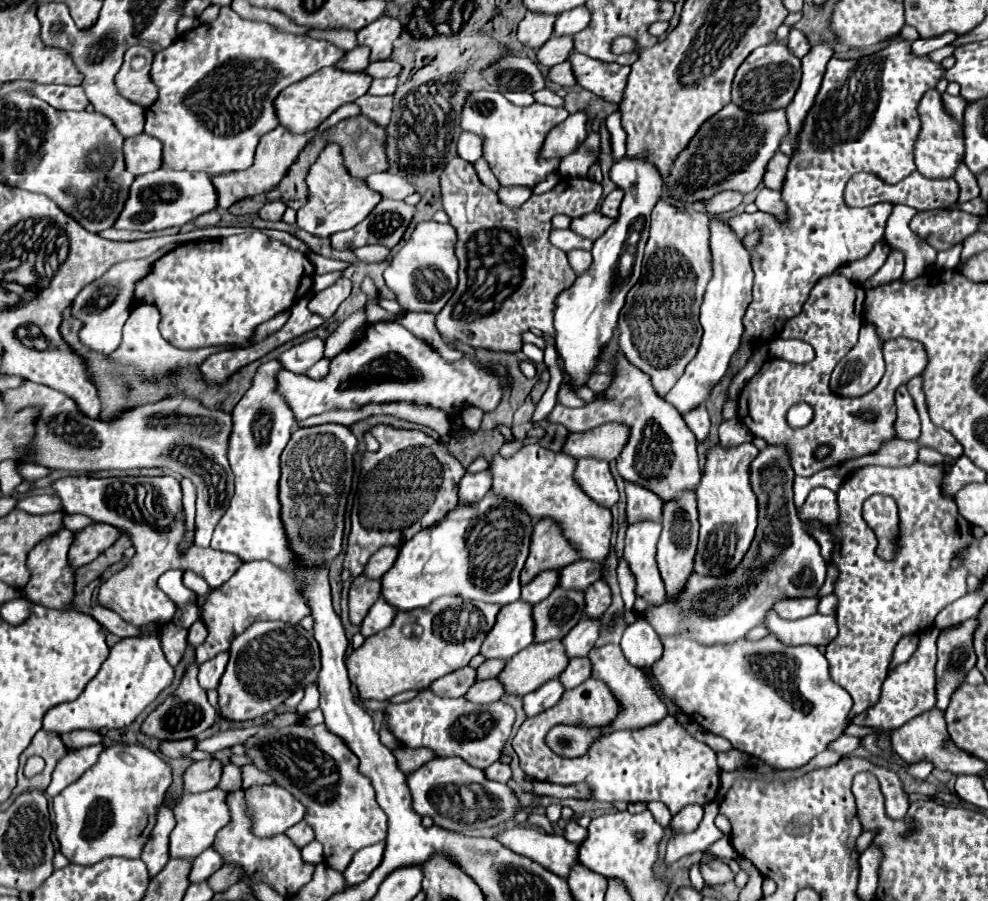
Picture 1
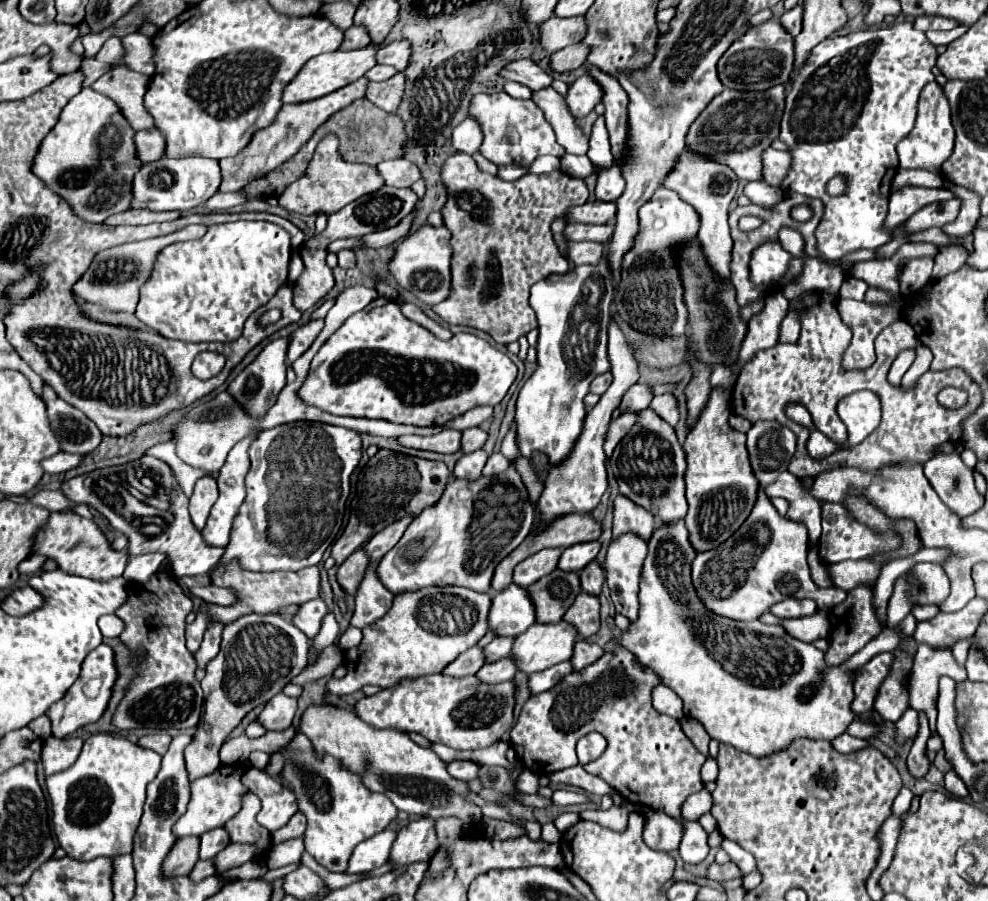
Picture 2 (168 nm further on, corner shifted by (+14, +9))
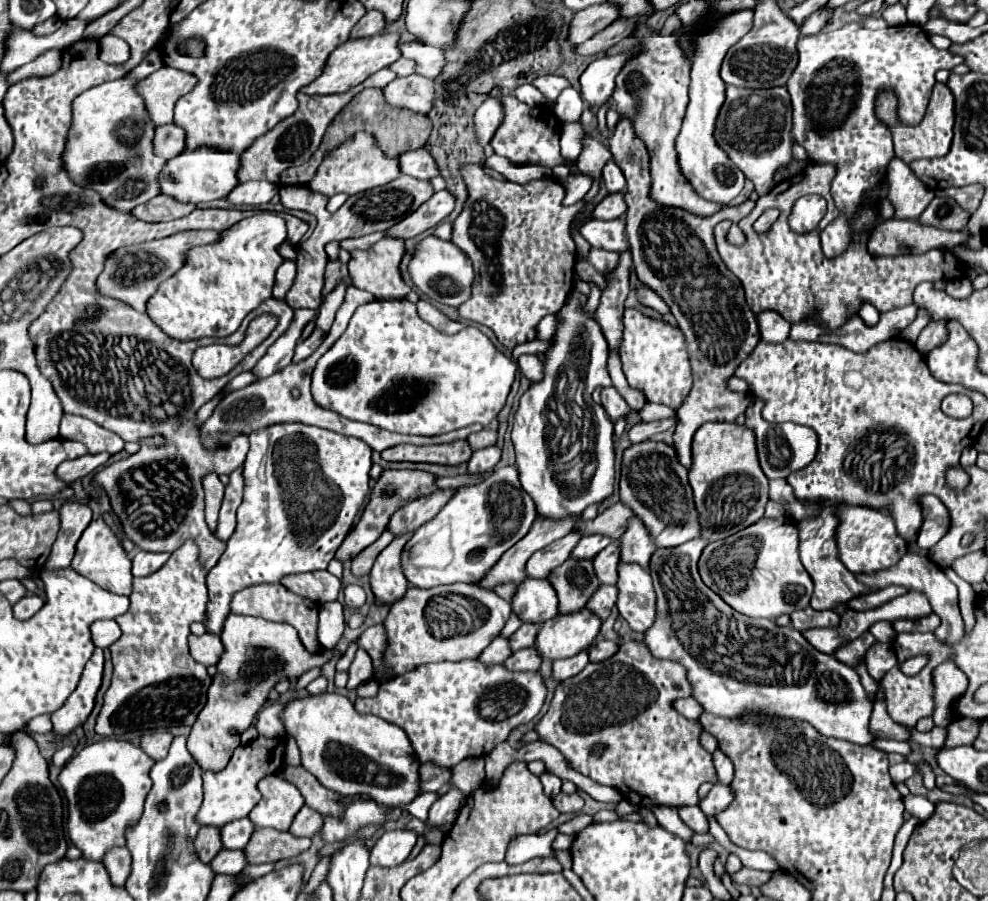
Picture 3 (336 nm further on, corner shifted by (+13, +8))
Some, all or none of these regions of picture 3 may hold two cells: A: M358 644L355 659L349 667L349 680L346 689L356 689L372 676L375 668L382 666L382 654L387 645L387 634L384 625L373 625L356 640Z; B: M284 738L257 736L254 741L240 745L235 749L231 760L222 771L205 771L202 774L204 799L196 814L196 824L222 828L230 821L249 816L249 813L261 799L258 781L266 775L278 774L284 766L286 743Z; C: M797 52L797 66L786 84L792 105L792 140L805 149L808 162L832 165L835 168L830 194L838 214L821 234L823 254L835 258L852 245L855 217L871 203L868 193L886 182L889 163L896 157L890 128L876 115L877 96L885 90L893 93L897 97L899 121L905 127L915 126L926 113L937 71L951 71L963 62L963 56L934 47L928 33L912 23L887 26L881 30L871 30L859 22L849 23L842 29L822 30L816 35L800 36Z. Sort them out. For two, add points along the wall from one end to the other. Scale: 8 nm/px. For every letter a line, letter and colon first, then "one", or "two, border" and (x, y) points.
A: two, border (359, 648), (361, 647), (370, 657), (375, 667)
B: one
C: one

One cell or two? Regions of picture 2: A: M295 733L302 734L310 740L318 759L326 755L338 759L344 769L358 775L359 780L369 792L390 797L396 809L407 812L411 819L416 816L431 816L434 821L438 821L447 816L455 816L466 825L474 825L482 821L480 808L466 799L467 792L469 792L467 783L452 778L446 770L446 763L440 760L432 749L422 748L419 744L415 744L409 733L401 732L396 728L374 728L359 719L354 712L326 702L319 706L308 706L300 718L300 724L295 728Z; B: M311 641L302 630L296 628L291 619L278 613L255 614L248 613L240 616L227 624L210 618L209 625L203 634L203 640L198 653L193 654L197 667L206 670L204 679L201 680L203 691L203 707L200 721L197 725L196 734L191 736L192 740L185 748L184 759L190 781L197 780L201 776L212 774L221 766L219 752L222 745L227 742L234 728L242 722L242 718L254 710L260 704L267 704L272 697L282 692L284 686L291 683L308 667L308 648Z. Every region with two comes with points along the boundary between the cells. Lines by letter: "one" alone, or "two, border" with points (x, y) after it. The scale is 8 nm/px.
A: one
B: two, border (226, 624), (221, 631), (219, 649), (205, 667)

